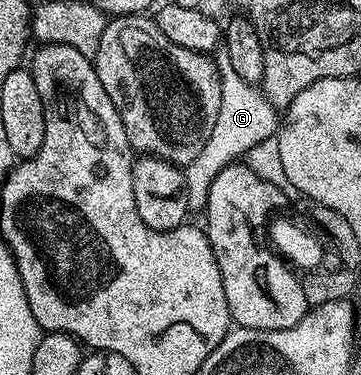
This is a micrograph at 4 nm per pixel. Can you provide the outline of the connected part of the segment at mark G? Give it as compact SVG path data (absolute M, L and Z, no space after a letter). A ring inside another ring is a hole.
M218 63L220 77L220 113L216 113L216 125L212 125L212 133L208 133L208 141L204 141L204 149L184 168L186 192L191 208L202 209L206 206L208 189L214 178L229 163L241 160L260 141L275 138L280 130L280 111L267 101L257 86L244 81L240 73L231 63Z

